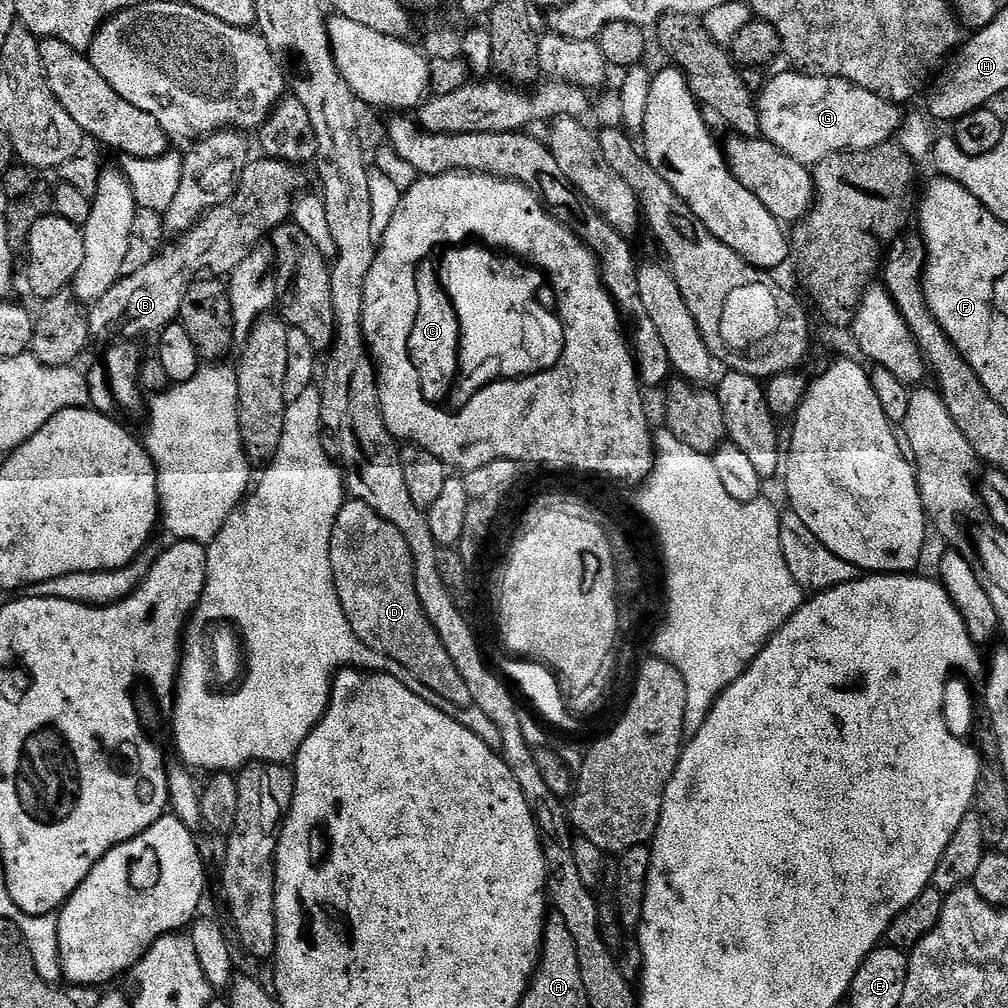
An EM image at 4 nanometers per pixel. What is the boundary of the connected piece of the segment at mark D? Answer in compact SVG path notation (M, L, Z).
M345 499L342 510L338 510L338 518L334 522L334 530L330 538L330 566L334 570L334 586L340 599L340 610L343 619L352 627L354 634L361 643L370 646L378 654L398 662L422 686L430 686L434 694L446 698L446 702L454 702L454 706L463 708L473 707L470 698L470 689L466 682L462 682L462 674L450 662L450 654L446 654L446 646L438 638L434 626L426 618L422 610L422 602L418 602L416 593L416 575L414 574L414 562L412 561L412 551L402 538L402 534L386 518L382 518L366 502Z

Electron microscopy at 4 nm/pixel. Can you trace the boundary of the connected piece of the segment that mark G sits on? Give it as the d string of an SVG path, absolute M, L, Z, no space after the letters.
M799 70L780 72L765 83L758 95L760 109L760 131L763 139L768 140L778 150L790 154L799 164L816 165L822 158L835 152L857 152L870 150L879 144L887 144L899 133L902 112L897 105L870 94L862 86L852 84L849 80L833 76L809 76Z

